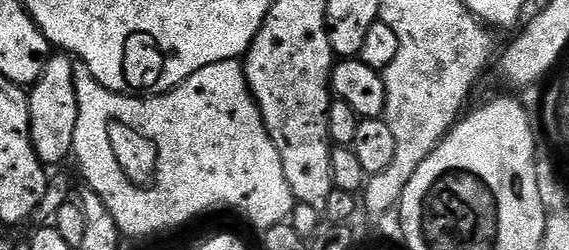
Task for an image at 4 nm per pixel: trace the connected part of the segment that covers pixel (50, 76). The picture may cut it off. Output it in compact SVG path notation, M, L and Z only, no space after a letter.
M68 54L50 55L43 74L28 89L29 140L35 154L46 166L61 164L73 155L75 130L79 118L79 102L75 94L74 57Z

